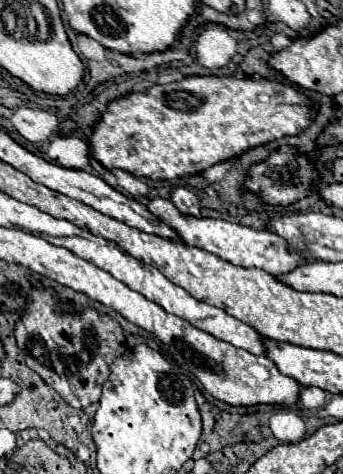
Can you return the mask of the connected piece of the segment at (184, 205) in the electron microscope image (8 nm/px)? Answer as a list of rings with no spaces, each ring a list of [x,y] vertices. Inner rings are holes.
[[[176,188],[172,192],[172,198],[174,206],[182,212],[182,214],[190,214],[190,216],[200,216],[200,200],[198,196],[188,190],[188,188]]]

